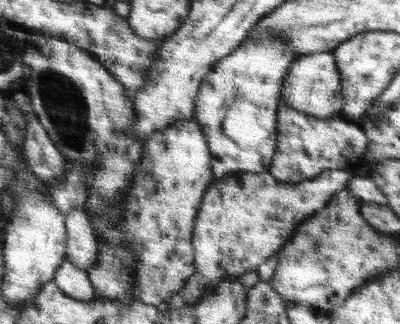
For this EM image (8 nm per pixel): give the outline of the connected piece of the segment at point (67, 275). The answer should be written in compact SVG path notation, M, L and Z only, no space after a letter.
M67 256L63 257L52 280L67 296L82 301L95 298L94 286L91 284L88 271L77 268Z

